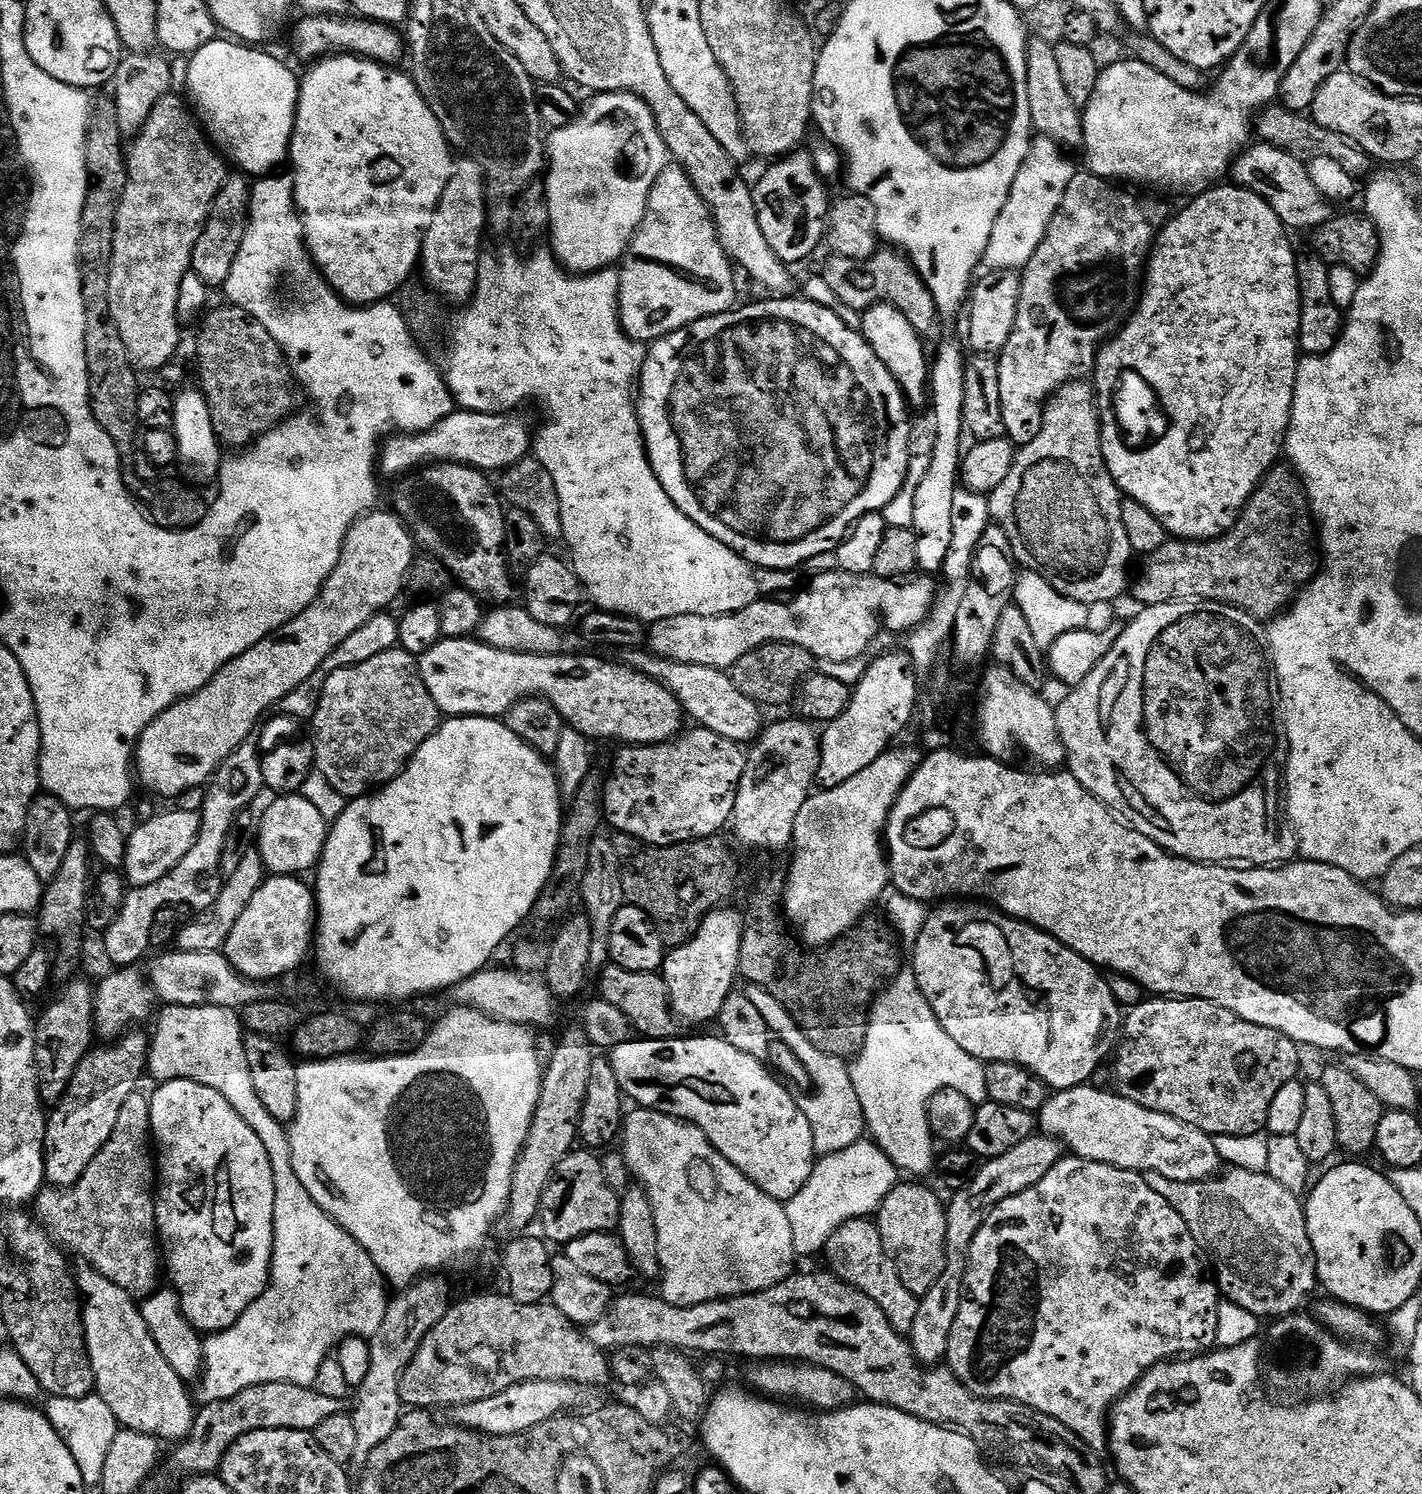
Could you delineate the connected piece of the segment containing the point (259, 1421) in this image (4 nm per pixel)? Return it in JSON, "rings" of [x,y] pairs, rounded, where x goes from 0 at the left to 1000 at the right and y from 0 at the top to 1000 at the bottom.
{"rings":[[[187,925],[165,933],[165,936],[156,936],[153,938],[143,940],[139,944],[134,960],[123,967],[118,983],[126,989],[136,988],[148,989],[153,985],[159,971],[167,963],[179,957],[210,957],[222,959],[222,955],[229,949],[243,944],[242,937],[233,937],[224,933],[220,928],[213,929],[201,925]]]}

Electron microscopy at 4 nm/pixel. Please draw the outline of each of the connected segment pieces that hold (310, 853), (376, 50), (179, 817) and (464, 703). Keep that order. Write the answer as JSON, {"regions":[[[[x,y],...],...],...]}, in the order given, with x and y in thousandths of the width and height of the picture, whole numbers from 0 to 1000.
{"regions":[[[[210,531],[202,533],[198,544],[188,544],[181,549],[181,569],[186,582],[193,586],[211,586],[219,584],[224,579],[225,572],[229,566],[231,550],[224,545],[224,541]]],[[[214,10],[209,15],[205,21],[205,32],[216,41],[224,41],[237,36],[255,37],[258,40],[264,40],[267,43],[281,44],[286,37],[286,27],[278,18],[267,16],[264,13],[245,12],[244,10]]],[[[124,540],[122,544],[108,545],[101,550],[96,551],[96,555],[92,555],[90,560],[90,568],[89,569],[89,577],[86,584],[89,591],[93,594],[105,593],[105,590],[111,590],[111,588],[117,588],[131,572],[136,566],[136,564],[141,558],[141,544],[134,544]]],[[[310,427],[305,434],[300,435],[298,439],[295,440],[294,444],[295,446],[295,453],[297,454],[297,456],[300,456],[300,462],[302,462],[302,467],[305,467],[305,470],[309,474],[310,477],[315,481],[319,479],[345,479],[347,481],[354,481],[365,469],[373,469],[376,467],[378,469],[387,470],[390,473],[390,475],[392,475],[392,478],[397,481],[399,487],[406,489],[416,497],[420,497],[419,495],[437,495],[437,499],[439,499],[469,498],[479,489],[478,484],[482,484],[482,482],[481,475],[479,474],[477,467],[474,467],[474,465],[471,465],[471,462],[468,462],[468,459],[460,456],[456,452],[452,452],[451,450],[447,450],[445,447],[442,447],[441,444],[439,443],[436,443],[436,444],[430,444],[428,442],[421,442],[421,440],[419,440],[421,438],[419,438],[414,438],[416,439],[402,438],[403,438],[397,438],[396,439],[376,439],[376,438],[361,438],[359,435],[347,435],[345,432],[339,431],[337,428],[335,427],[324,427],[323,428]]]]}

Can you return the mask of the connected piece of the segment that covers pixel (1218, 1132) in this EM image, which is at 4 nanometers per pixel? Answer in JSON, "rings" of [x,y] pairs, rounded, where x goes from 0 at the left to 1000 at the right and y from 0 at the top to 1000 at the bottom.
{"rings":[[[806,668],[793,678],[789,685],[789,695],[783,704],[785,710],[784,730],[795,738],[800,738],[800,740],[806,740],[806,743],[820,746],[823,748],[828,748],[837,754],[842,755],[853,762],[857,760],[876,760],[883,758],[889,758],[892,754],[892,744],[893,738],[896,738],[896,732],[904,727],[904,724],[912,722],[911,717],[914,715],[915,702],[909,696],[904,695],[899,689],[893,689],[890,687],[885,687],[882,684],[876,684],[871,679],[862,676],[850,669],[836,669],[835,668]]]}

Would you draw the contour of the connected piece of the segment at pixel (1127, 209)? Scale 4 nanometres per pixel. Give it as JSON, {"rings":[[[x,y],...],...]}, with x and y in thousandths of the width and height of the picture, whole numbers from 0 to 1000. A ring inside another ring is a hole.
{"rings":[[[759,114],[756,116],[752,126],[747,133],[746,137],[744,138],[741,147],[738,149],[738,153],[735,155],[735,159],[732,164],[728,167],[726,172],[719,180],[717,185],[717,199],[716,199],[716,210],[713,216],[713,221],[710,224],[710,229],[702,236],[703,244],[702,245],[702,262],[705,263],[705,282],[706,283],[706,292],[715,299],[719,299],[727,296],[733,288],[734,282],[734,274],[738,268],[743,264],[745,260],[750,257],[762,256],[770,250],[771,240],[774,232],[779,230],[796,212],[800,203],[802,203],[803,197],[803,188],[806,181],[807,172],[810,170],[810,164],[813,162],[813,159],[823,147],[823,141],[816,134],[809,134],[809,131],[798,131],[798,128],[788,124],[781,120],[776,120],[774,118],[771,118],[769,115]]]}

